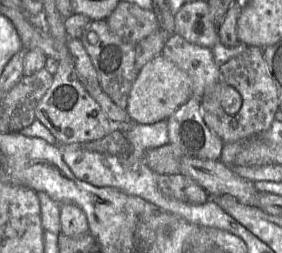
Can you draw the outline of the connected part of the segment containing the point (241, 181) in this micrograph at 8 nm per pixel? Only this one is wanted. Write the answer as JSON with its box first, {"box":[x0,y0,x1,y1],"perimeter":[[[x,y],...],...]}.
{"box":[180,156,259,206],"perimeter":[[[184,156],[180,162],[181,174],[198,183],[209,196],[231,195],[247,206],[257,206],[259,192],[254,182],[236,174],[221,160],[201,160]]]}

